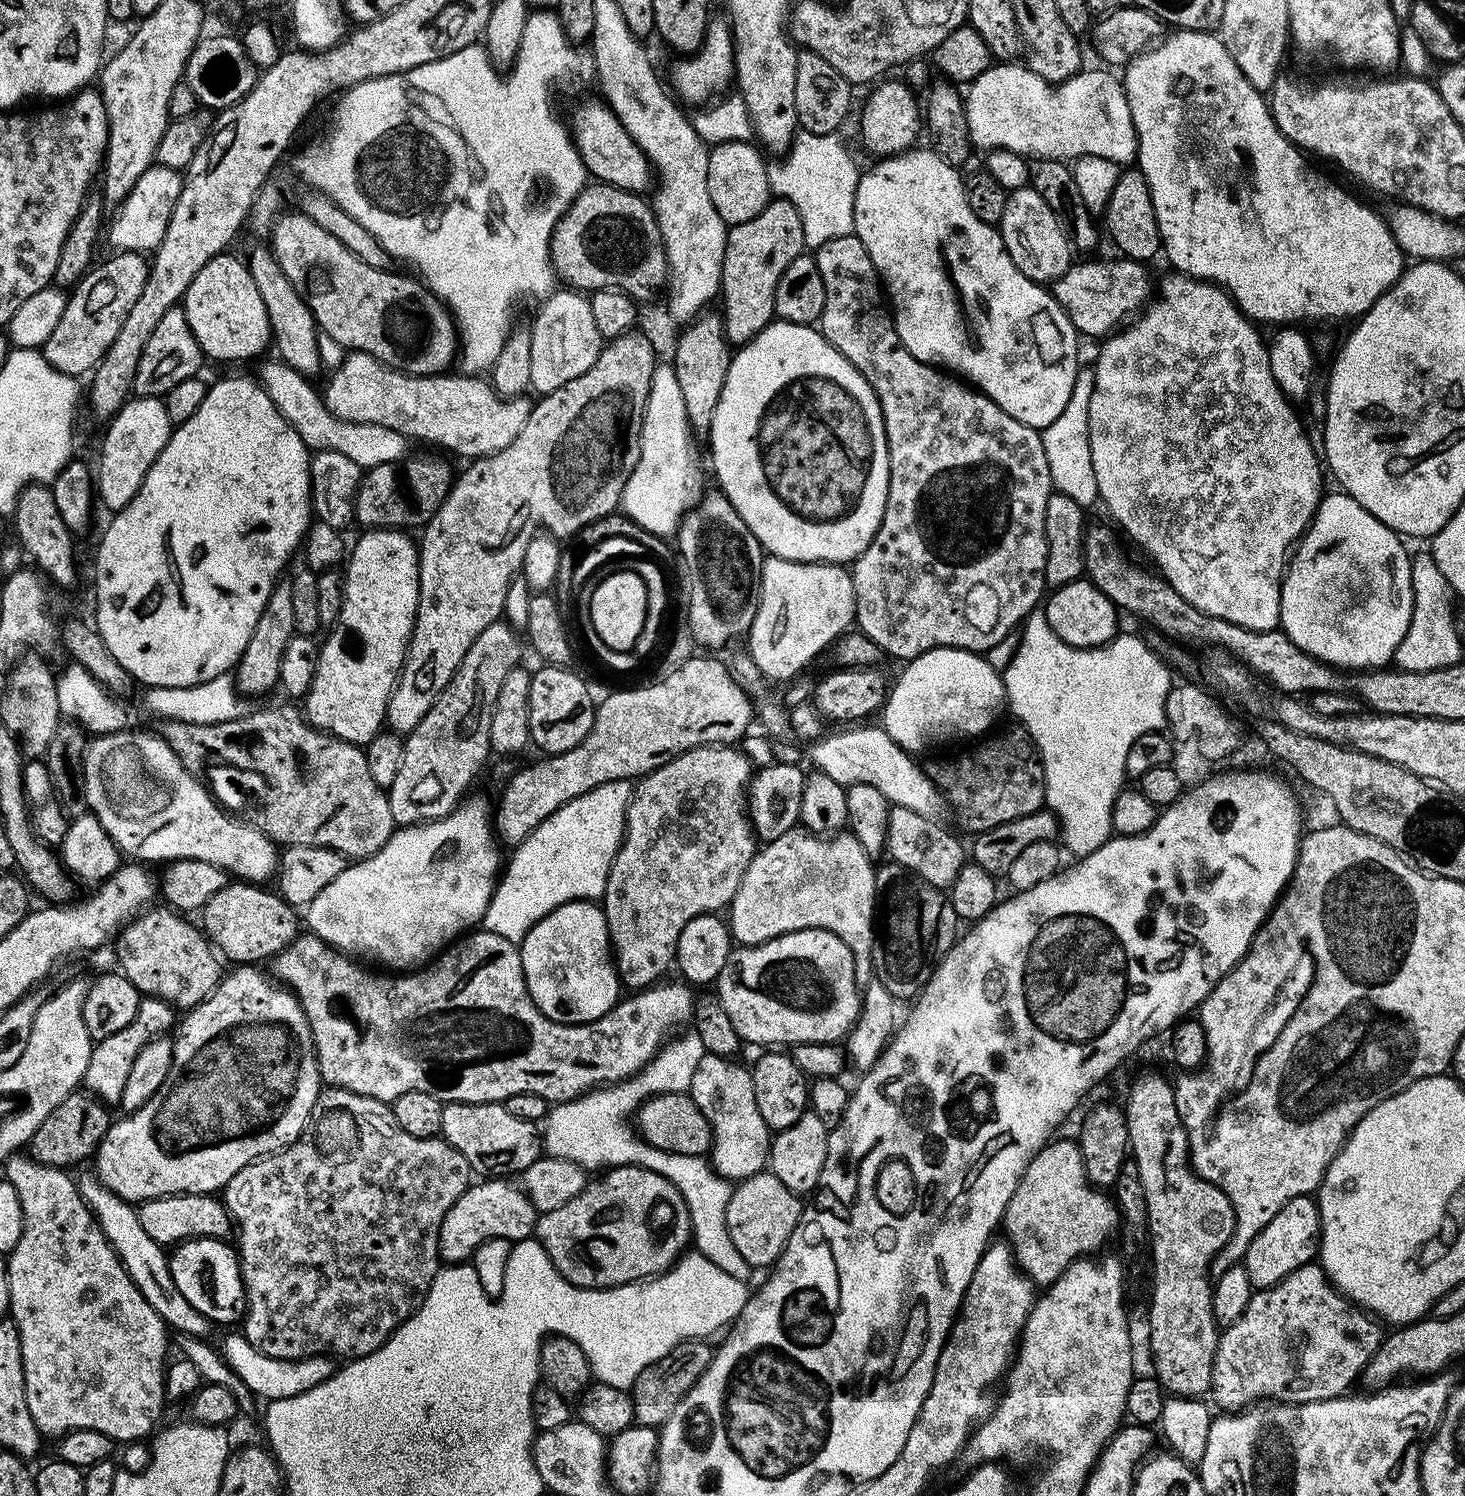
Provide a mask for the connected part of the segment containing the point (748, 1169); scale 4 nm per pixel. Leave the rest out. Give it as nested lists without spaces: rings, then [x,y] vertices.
[[[705,1053],[691,1078],[689,1096],[699,1112],[710,1122],[712,1147],[709,1161],[719,1176],[739,1182],[763,1171],[771,1155],[771,1129],[758,1111],[751,1071],[738,1061],[720,1055]]]

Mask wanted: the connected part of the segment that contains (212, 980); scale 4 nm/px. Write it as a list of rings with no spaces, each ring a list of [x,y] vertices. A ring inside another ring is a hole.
[[[149,907],[140,913],[136,919],[129,924],[125,924],[115,937],[116,960],[119,971],[123,972],[124,977],[144,996],[156,996],[160,1000],[172,1005],[177,1010],[187,1010],[196,1008],[207,998],[211,992],[220,985],[222,971],[220,964],[222,960],[214,951],[209,939],[204,935],[199,927],[191,924],[191,919],[185,918],[181,913],[167,907]]]

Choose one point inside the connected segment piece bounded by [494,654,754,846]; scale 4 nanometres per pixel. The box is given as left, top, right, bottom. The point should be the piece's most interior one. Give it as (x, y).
(634, 731)

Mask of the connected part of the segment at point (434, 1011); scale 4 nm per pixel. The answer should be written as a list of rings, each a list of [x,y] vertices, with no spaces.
[[[483,930],[469,931],[459,937],[451,946],[445,948],[427,966],[421,967],[419,970],[409,971],[407,974],[385,974],[383,971],[380,971],[381,973],[367,972],[360,964],[363,963],[339,952],[336,948],[331,948],[322,938],[311,934],[300,934],[297,935],[294,942],[290,942],[290,946],[286,946],[277,956],[272,957],[270,972],[289,992],[296,995],[306,1018],[310,1022],[321,1081],[334,1088],[345,1088],[354,1094],[362,1094],[385,1102],[397,1100],[402,1094],[410,1094],[410,1090],[422,1090],[422,1094],[434,1094],[434,1098],[458,1104],[498,1104],[508,1100],[514,1094],[526,1094],[527,1092],[538,1094],[549,1102],[576,1100],[591,1089],[619,1084],[621,1080],[629,1080],[631,1076],[641,1072],[656,1057],[656,1053],[668,1043],[673,1033],[683,1029],[691,1021],[692,1012],[696,1006],[693,989],[687,983],[664,984],[665,982],[657,982],[650,988],[641,988],[617,1000],[616,1007],[611,1008],[606,1014],[602,1014],[602,1018],[598,1018],[594,1022],[589,1024],[559,1024],[543,1016],[538,1010],[538,1006],[533,1004],[522,970],[519,947],[506,938],[498,938],[498,934]]]

